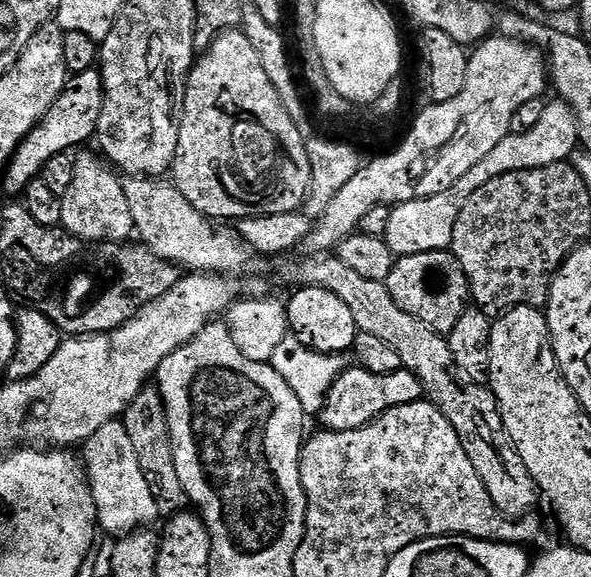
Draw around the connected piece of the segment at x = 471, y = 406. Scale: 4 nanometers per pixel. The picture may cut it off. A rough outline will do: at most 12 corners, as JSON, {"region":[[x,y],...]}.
{"region":[[335,255],[289,261],[292,287],[339,295],[360,332],[395,347],[455,427],[497,512],[534,512],[538,487],[493,390],[384,281]]}

